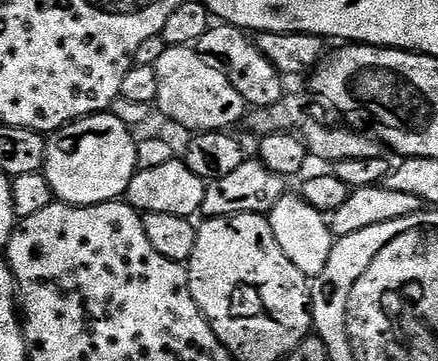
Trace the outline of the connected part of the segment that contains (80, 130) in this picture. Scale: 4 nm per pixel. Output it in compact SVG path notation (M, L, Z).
M110 111L96 112L94 116L83 116L79 120L72 120L63 128L50 133L42 173L46 176L56 201L77 204L84 208L126 197L129 182L137 171L137 141L131 134L128 121L111 115Z

